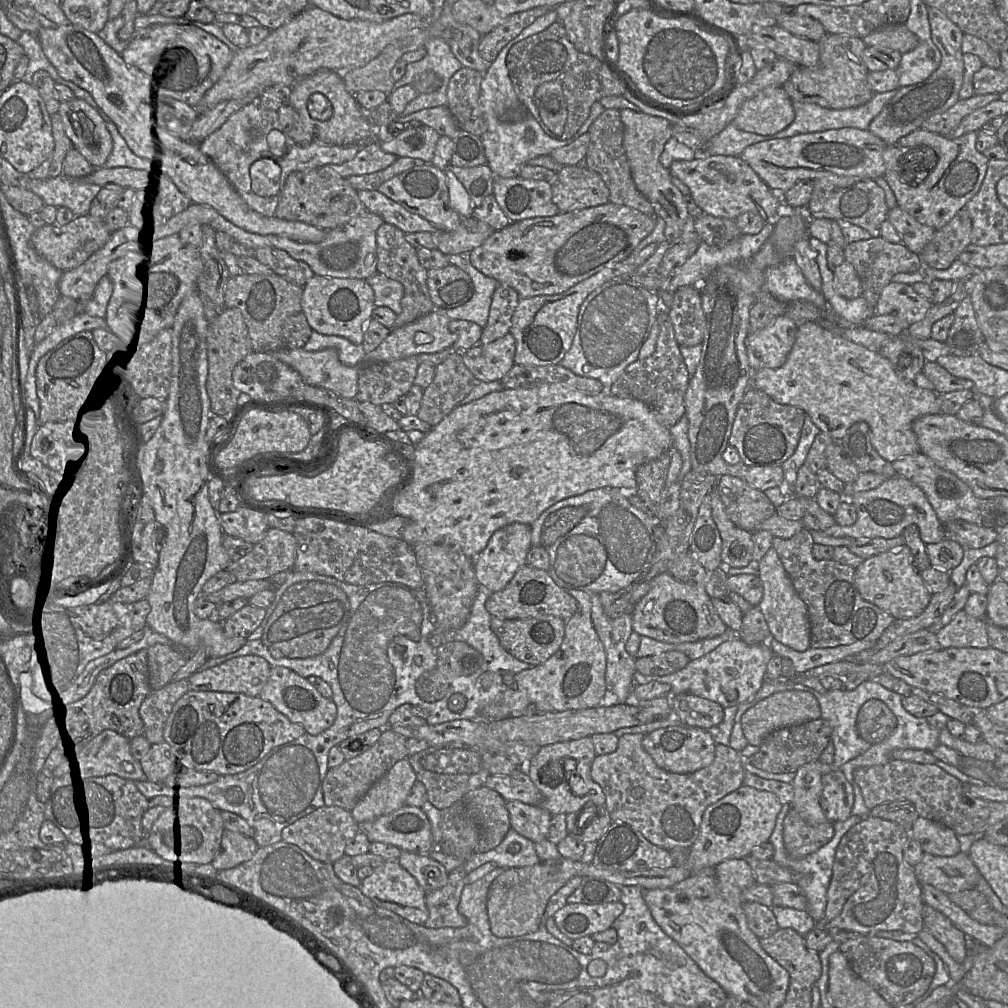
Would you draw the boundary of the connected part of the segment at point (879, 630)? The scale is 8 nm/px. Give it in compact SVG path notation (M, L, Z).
M807 529L791 538L774 537L776 550L792 584L808 611L812 648L832 648L857 641L877 641L894 622L894 617L864 600L855 583L855 568L833 559L817 560L813 556L814 540Z

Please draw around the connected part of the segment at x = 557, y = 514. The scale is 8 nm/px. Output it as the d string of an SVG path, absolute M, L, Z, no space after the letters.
M564 507L550 514L544 523L542 542L551 546L559 537L572 530L586 516L584 507Z

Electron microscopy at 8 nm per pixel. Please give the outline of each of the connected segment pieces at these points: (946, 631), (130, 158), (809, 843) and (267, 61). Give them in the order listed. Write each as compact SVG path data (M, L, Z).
M964 609L936 635L943 649L990 647L985 618L974 618Z
M111 119L104 122L106 123L106 128L113 141L112 152L106 160L104 168L111 169L126 167L138 170L145 176L156 180L161 174L147 166L140 158L133 154Z
M790 808L783 823L783 841L794 858L807 856L827 844L834 835L833 822L810 825Z
M309 5L289 22L270 31L269 35L259 44L237 49L222 77L205 93L195 109L200 115L218 103L230 99L252 98L252 103L256 103L262 92L269 87L292 87L299 80L320 70L344 72L362 67L377 57L388 45L405 38L413 30L425 26L429 20L412 13L379 23L361 19L344 20L316 6Z

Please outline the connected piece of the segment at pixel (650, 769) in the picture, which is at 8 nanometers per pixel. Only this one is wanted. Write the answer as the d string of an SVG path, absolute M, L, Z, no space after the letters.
M625 734L618 738L617 749L609 754L597 755L592 763L591 778L605 795L605 806L613 822L621 821L638 830L649 842L668 851L677 848L690 848L698 837L705 809L743 785L743 758L733 748L715 744L715 757L712 763L692 773L668 772L654 762L644 750L643 734Z

